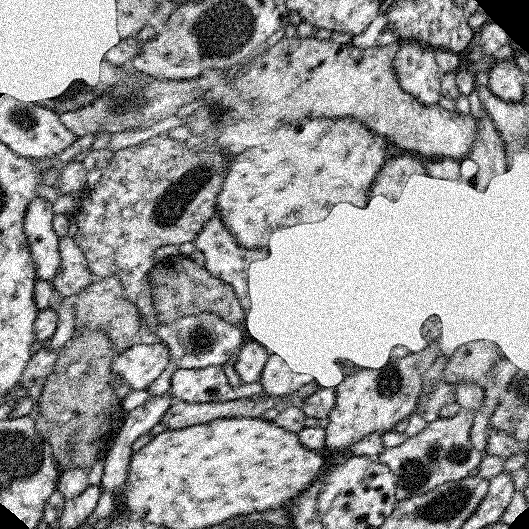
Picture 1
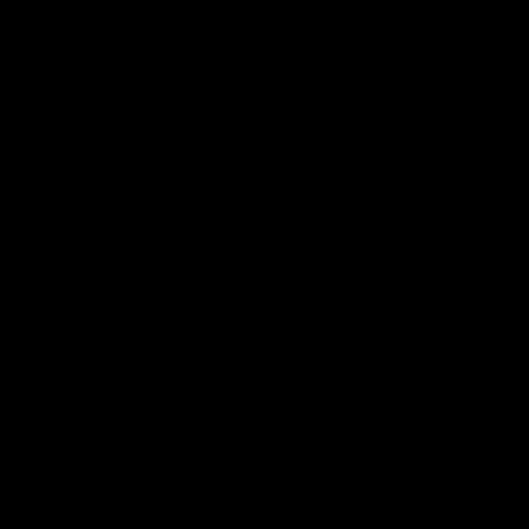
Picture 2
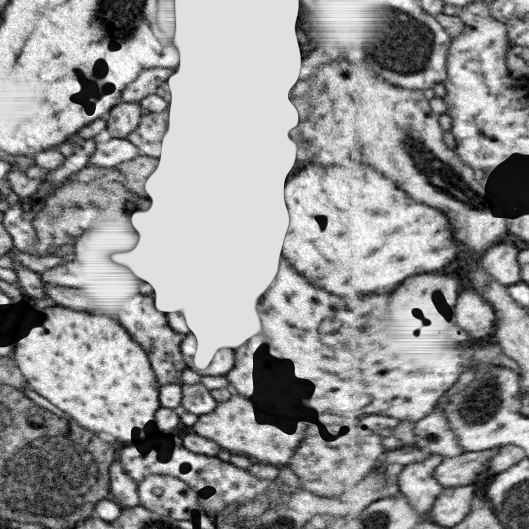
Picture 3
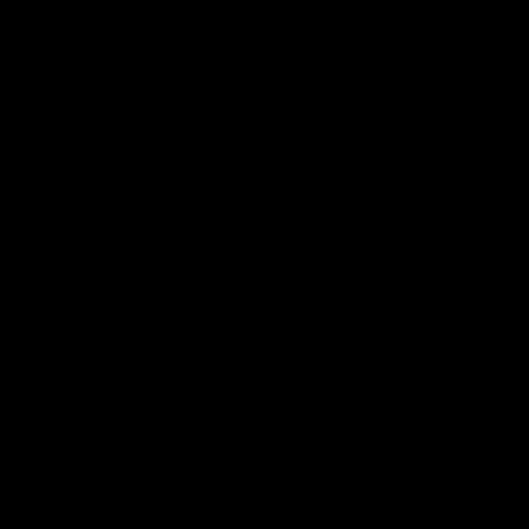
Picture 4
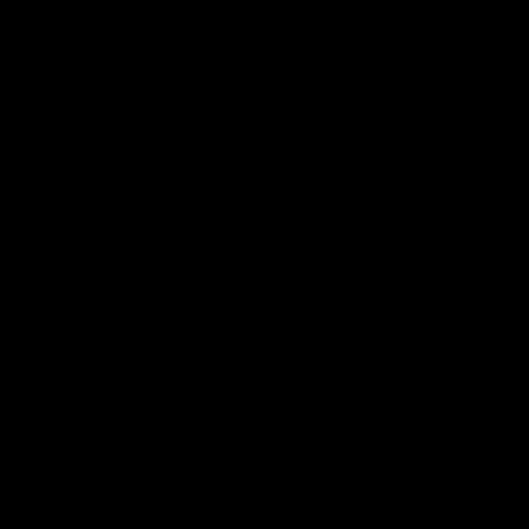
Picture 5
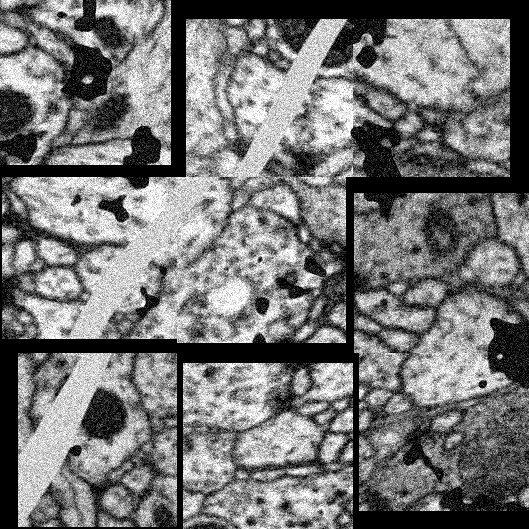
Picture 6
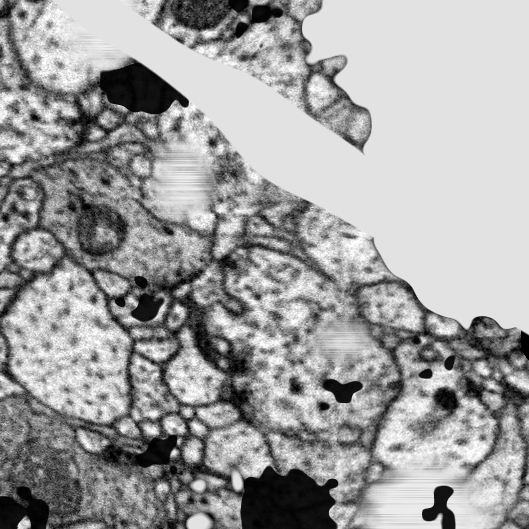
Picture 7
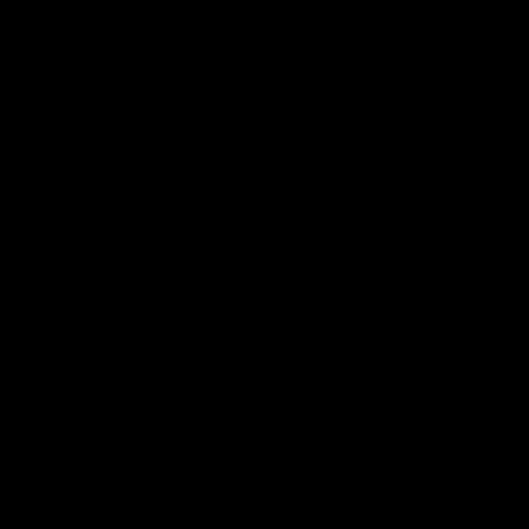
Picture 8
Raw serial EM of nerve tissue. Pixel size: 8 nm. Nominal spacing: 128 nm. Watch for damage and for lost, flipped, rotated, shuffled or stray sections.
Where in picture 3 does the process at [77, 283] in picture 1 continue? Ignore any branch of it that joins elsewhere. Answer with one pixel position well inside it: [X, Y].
[125, 118]

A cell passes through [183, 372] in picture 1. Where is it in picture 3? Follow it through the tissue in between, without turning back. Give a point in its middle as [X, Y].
[140, 314]

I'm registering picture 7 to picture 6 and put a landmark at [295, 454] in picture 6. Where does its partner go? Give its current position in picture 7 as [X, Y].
[220, 462]

